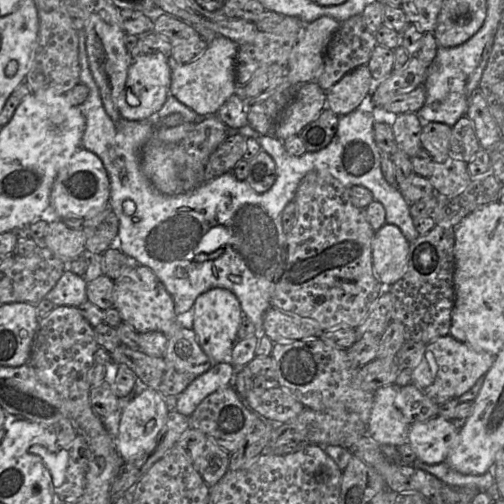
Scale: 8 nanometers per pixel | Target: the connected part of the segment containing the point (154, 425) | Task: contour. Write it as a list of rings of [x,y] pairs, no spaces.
[[[148,387],[137,388],[122,411],[115,438],[117,450],[124,462],[134,460],[152,450],[157,436],[166,424],[168,413],[165,399],[159,392]]]

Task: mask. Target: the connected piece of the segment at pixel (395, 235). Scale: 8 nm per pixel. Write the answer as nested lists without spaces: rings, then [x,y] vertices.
[[[385,223],[372,240],[372,262],[377,278],[392,286],[403,277],[409,261],[410,242],[396,225]]]

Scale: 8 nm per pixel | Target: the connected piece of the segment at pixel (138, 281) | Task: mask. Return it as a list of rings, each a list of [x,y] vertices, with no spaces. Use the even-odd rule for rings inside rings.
[[[143,265],[127,268],[122,275],[114,280],[114,308],[116,308],[121,316],[122,322],[129,324],[139,334],[158,331],[169,336],[178,328],[177,313],[172,296],[168,293],[157,276]]]

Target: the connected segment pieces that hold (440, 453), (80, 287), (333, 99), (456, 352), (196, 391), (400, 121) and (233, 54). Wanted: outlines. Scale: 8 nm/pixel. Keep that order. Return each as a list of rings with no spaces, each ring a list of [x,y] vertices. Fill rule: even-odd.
[[[438,415],[411,424],[408,443],[419,461],[428,465],[444,463],[457,442],[459,430],[450,420]]]
[[[66,270],[45,298],[55,306],[79,307],[87,300],[87,284],[84,277]]]
[[[367,64],[359,66],[326,91],[326,108],[338,116],[348,114],[371,96],[373,88],[374,81]]]
[[[448,334],[426,345],[421,362],[411,372],[411,383],[438,405],[442,405],[469,391],[479,378],[487,374],[494,359],[495,356],[477,352]]]
[[[229,361],[214,364],[207,372],[195,378],[177,397],[175,411],[190,417],[207,396],[232,385],[235,371]]]
[[[415,112],[398,114],[393,123],[395,140],[400,149],[409,157],[417,154],[422,148],[422,120]]]
[[[219,36],[209,42],[208,48],[193,62],[177,64],[170,58],[172,73],[170,94],[202,117],[217,115],[220,107],[235,94],[238,48],[238,44],[231,39]]]

